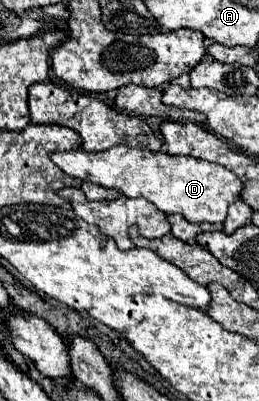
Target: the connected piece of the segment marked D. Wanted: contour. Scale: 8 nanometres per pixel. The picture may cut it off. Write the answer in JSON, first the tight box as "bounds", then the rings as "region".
{"bounds":[51,145,243,223],"region":[[[117,145],[117,147],[111,147],[111,149],[101,151],[101,153],[89,153],[89,151],[83,151],[83,149],[55,151],[55,153],[51,153],[51,161],[71,177],[77,177],[81,181],[91,181],[91,183],[103,185],[107,189],[117,189],[125,197],[145,197],[159,211],[163,211],[167,215],[169,213],[179,213],[191,223],[203,223],[203,221],[223,223],[229,203],[237,201],[237,195],[243,189],[243,183],[229,169],[223,169],[221,165],[201,161],[201,159],[195,159],[195,157],[167,155],[163,151],[153,153],[153,151],[145,151],[145,149],[131,149],[127,145]]]}

